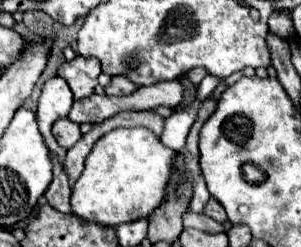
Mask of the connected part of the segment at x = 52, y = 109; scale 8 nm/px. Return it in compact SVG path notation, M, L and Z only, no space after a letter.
M55 76L43 84L41 96L39 96L39 112L37 112L39 130L49 146L49 151L57 156L62 166L64 166L67 151L61 148L53 138L51 126L55 120L65 118L69 114L71 104L73 104L73 94L71 94L69 86L65 84L65 80Z

